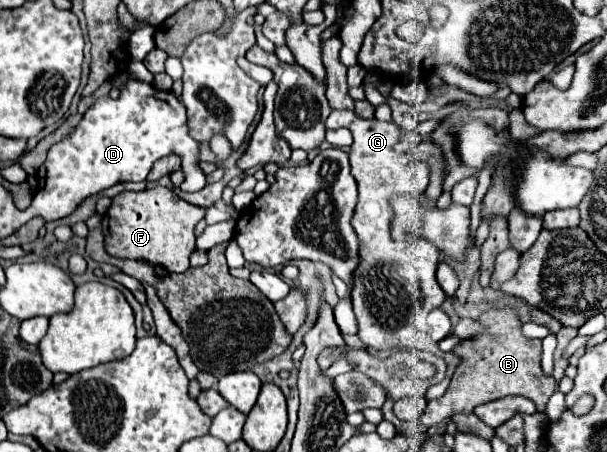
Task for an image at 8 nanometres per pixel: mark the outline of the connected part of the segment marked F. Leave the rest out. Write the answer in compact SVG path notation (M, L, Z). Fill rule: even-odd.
M150 186L142 192L122 192L112 198L108 212L102 218L102 234L106 252L116 258L150 260L164 266L168 272L186 272L188 258L194 252L194 226L204 218L206 208L184 202L166 186Z

